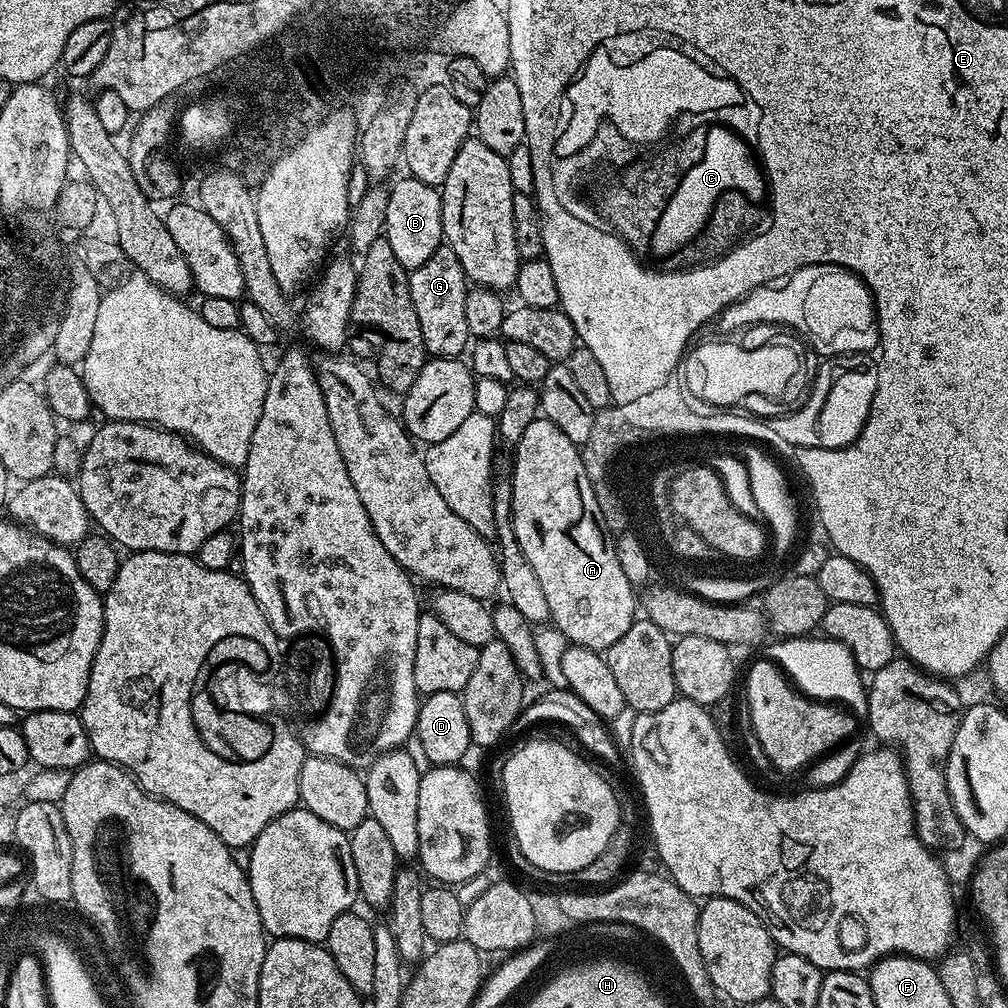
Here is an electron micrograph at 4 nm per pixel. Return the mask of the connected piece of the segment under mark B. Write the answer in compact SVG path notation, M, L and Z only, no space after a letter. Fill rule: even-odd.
M403 178L396 185L388 188L388 205L386 206L386 222L383 239L390 242L398 262L406 269L422 266L438 250L444 240L442 226L442 210L440 194L433 185L418 182L411 178Z

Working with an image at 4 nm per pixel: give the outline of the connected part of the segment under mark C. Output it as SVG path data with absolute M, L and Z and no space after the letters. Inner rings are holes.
M712 119L712 124L722 124L718 126L722 130L714 130L714 134L706 136L700 160L690 164L686 174L683 174L684 178L676 188L678 195L673 198L668 216L664 217L654 236L653 257L668 256L675 261L680 254L684 254L684 250L688 250L691 240L692 250L697 248L701 243L700 239L708 233L708 226L716 216L720 202L728 194L738 194L754 214L762 214L766 204L766 173L762 164L752 164L752 160L758 155L752 146L744 146L744 154L742 146L732 138L736 134L730 128L736 130L740 123L729 122L727 119Z

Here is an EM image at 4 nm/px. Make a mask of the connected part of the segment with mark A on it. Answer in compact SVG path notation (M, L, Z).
M537 418L534 422L530 422L530 426L526 426L526 434L522 434L522 438L514 445L514 452L516 452L516 461L513 462L512 473L510 473L513 486L513 530L518 538L518 546L522 546L522 554L526 554L526 562L530 562L530 566L534 566L534 574L538 574L538 583L542 586L542 591L546 594L546 603L550 606L551 623L562 632L569 645L577 644L583 648L603 653L610 646L614 646L614 642L618 642L618 638L622 638L622 634L626 634L626 630L630 630L632 621L637 619L638 596L632 593L635 592L634 585L628 581L626 574L622 574L622 566L602 527L594 486L590 486L590 478L586 478L586 466L580 457L580 448L574 442L570 442L570 438L566 438L566 434L562 434L562 430L558 430L558 426L554 426L554 422Z

